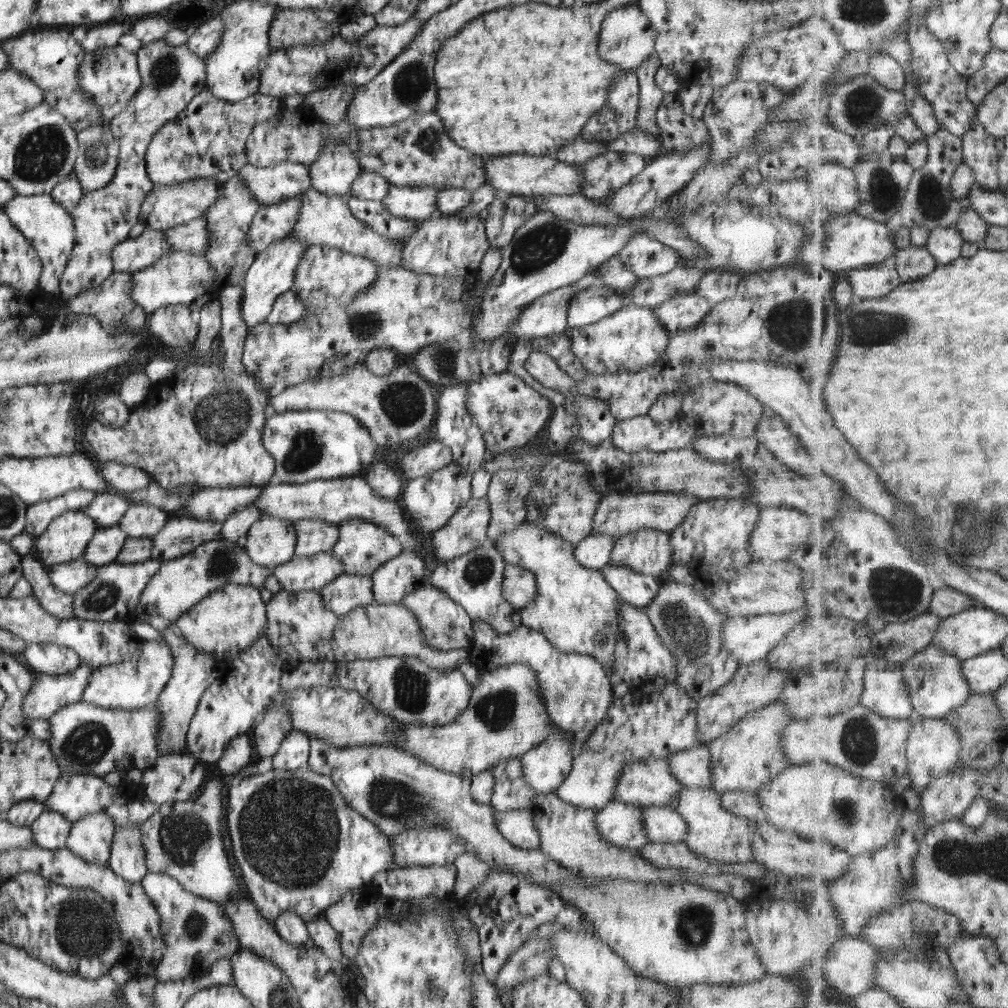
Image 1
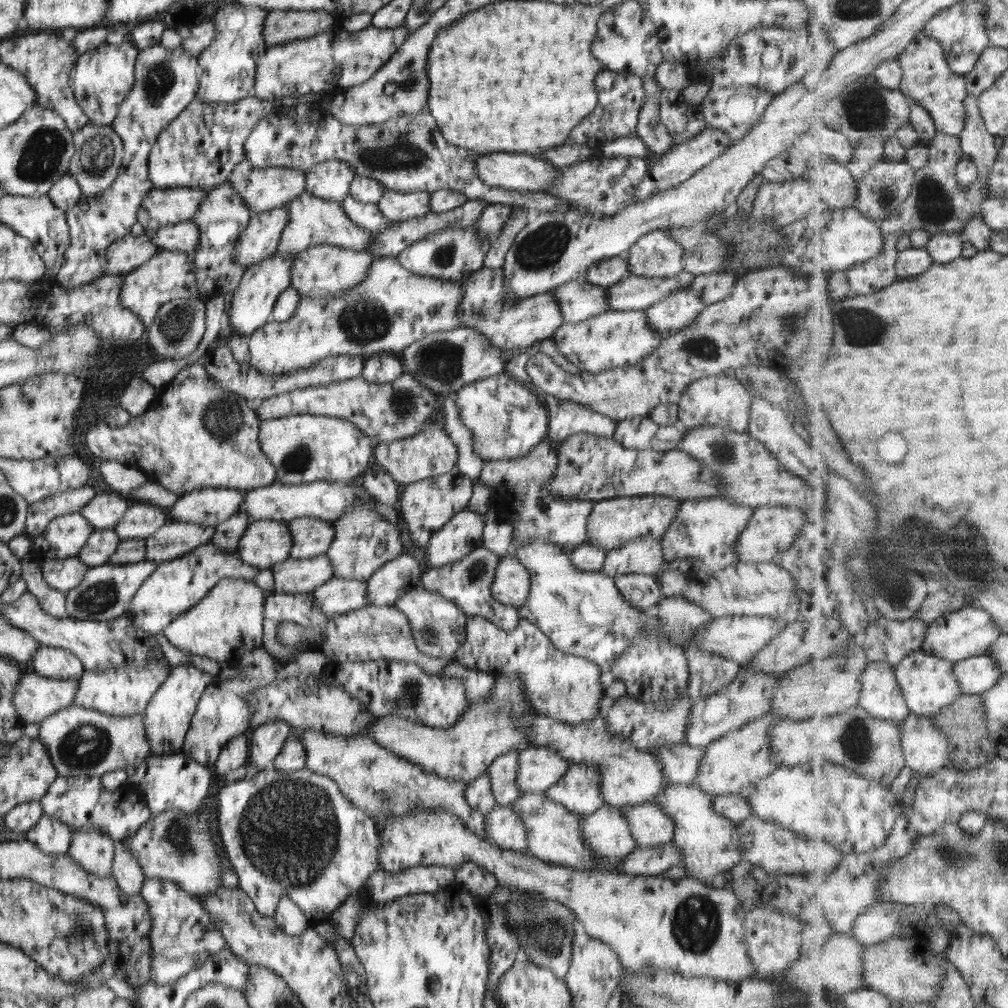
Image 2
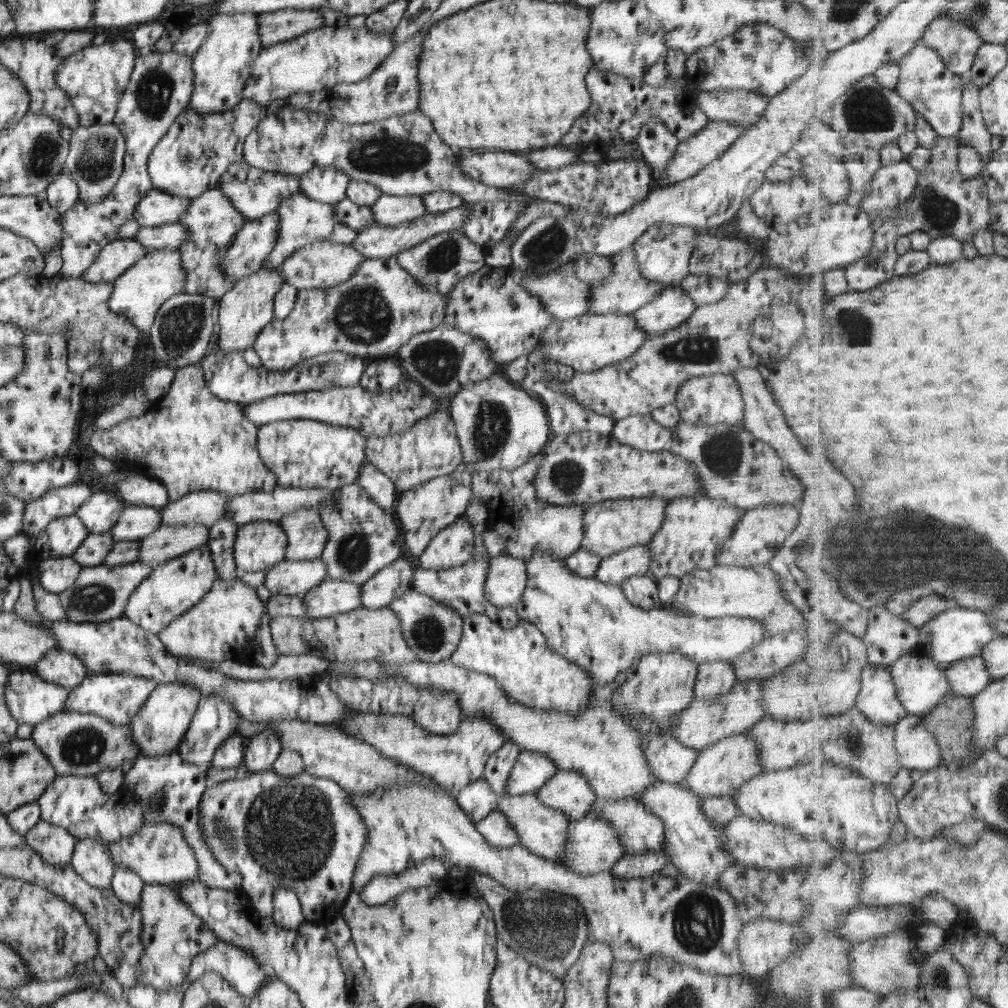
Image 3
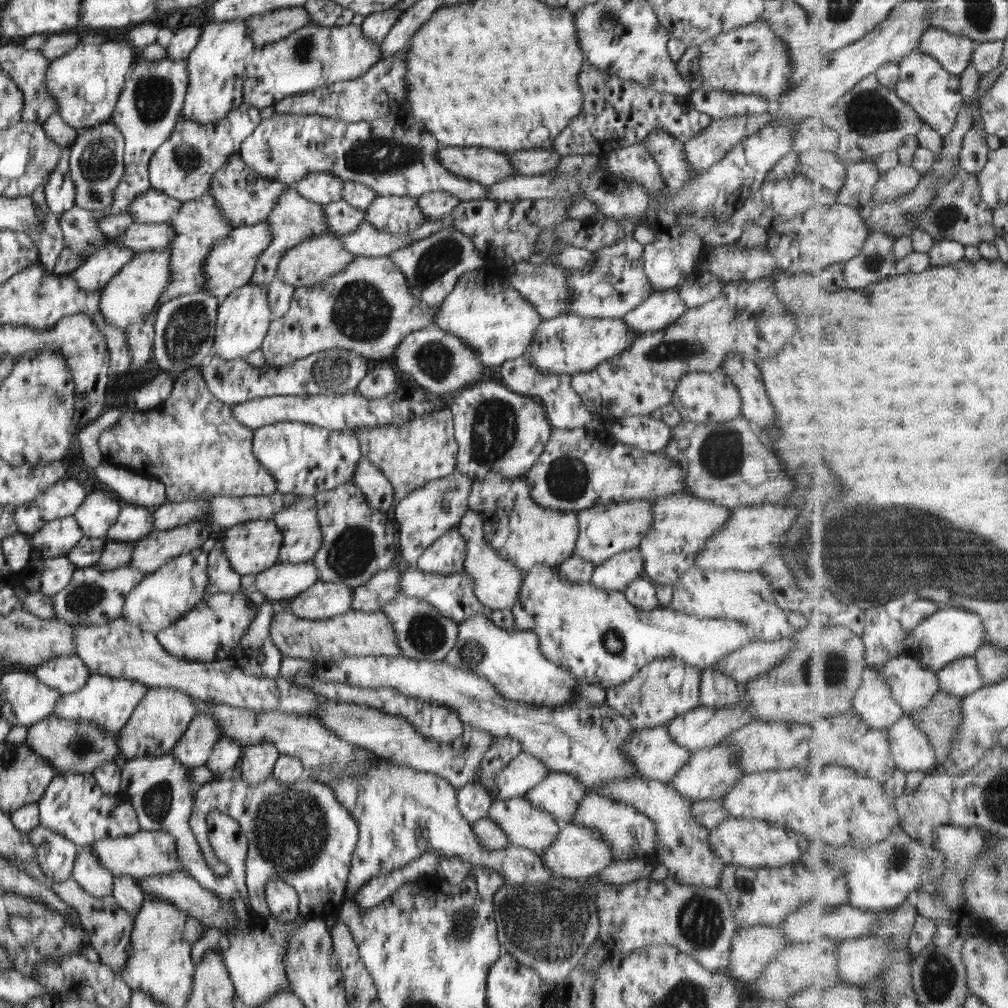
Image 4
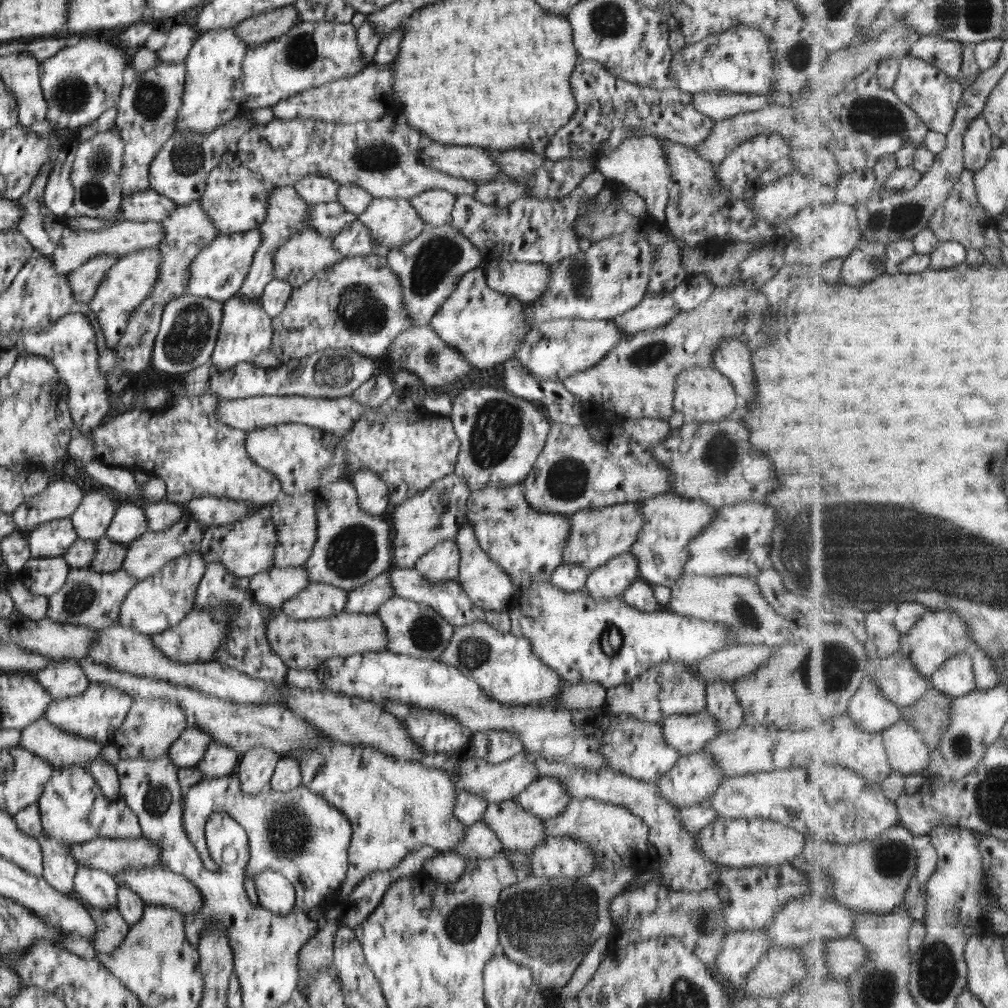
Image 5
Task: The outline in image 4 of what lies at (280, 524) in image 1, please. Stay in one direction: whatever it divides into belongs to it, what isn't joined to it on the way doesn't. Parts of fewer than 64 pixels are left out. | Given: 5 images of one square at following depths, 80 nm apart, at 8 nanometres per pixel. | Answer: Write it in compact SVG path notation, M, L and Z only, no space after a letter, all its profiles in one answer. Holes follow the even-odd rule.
M273 519L252 520L234 526L225 527L225 530L217 536L212 536L214 542L222 541L226 558L230 562L230 568L238 572L240 576L248 574L258 575L264 570L270 569L278 563L279 550L283 543L283 534Z

